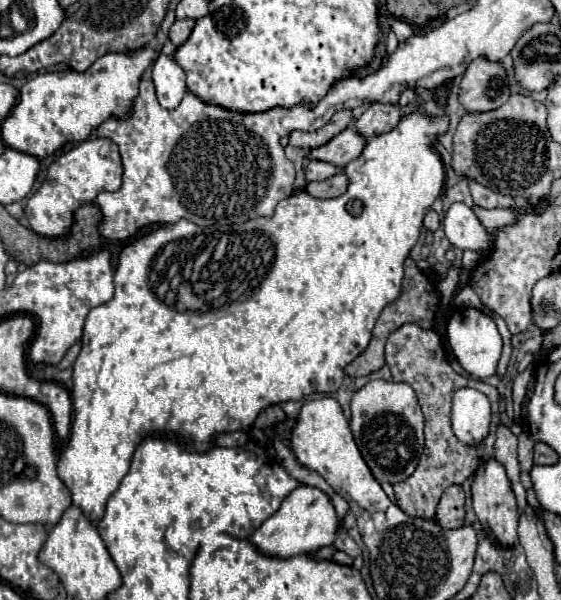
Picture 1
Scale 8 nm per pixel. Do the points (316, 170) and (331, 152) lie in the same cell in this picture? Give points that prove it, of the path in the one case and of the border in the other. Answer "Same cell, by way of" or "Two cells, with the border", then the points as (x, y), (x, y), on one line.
Two cells, with the border (309, 160), (326, 161), (327, 163), (331, 163), (331, 165), (335, 165), (335, 167), (341, 169)

